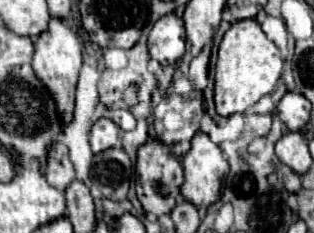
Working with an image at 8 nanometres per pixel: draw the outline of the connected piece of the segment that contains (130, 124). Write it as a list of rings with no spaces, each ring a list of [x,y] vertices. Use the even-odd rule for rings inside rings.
[[[116,110],[112,114],[112,120],[122,128],[122,130],[134,130],[136,128],[136,118],[132,116],[130,110]]]

